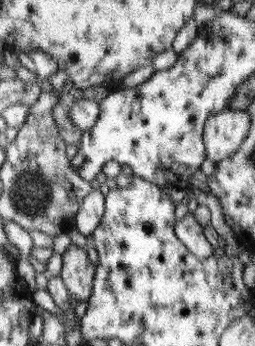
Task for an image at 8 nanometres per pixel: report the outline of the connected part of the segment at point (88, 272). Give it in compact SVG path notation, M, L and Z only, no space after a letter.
M71 242L65 253L61 254L63 263L61 268L61 278L66 285L67 291L80 301L86 300L93 291L93 281L95 266L88 259L88 252Z

